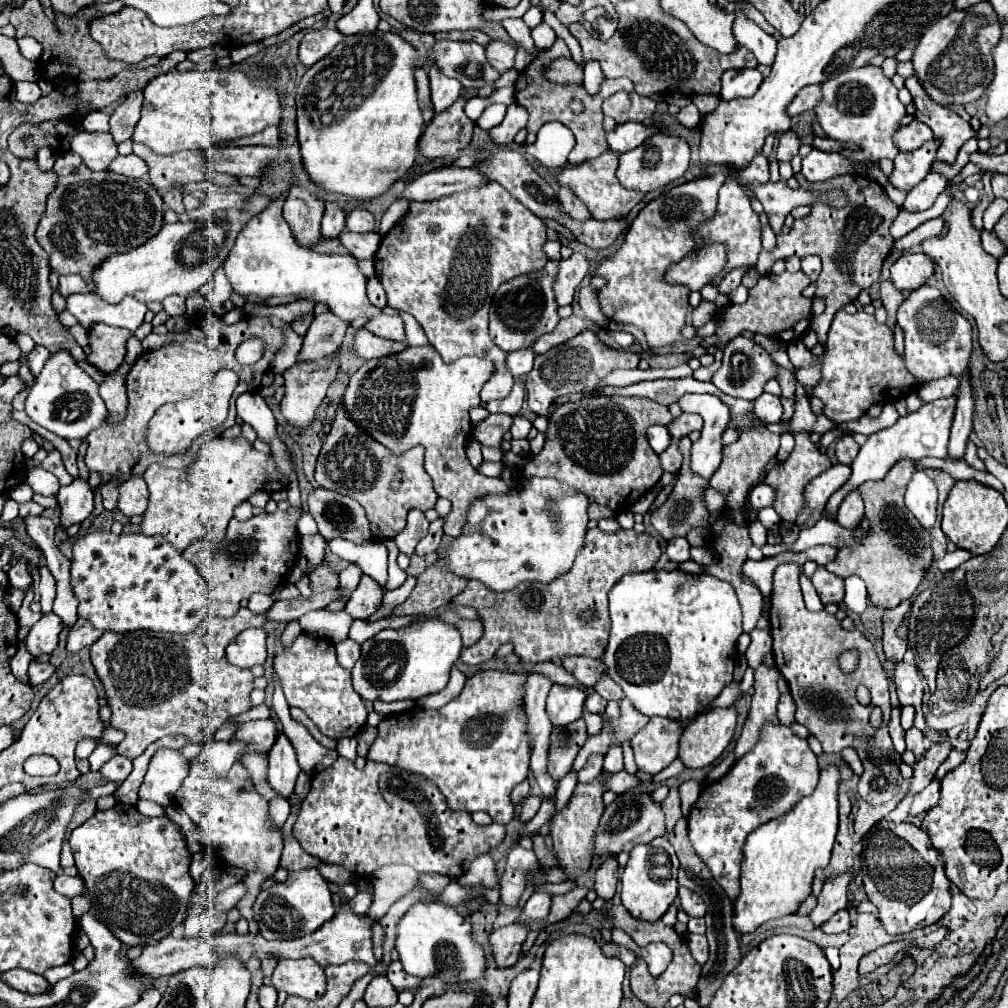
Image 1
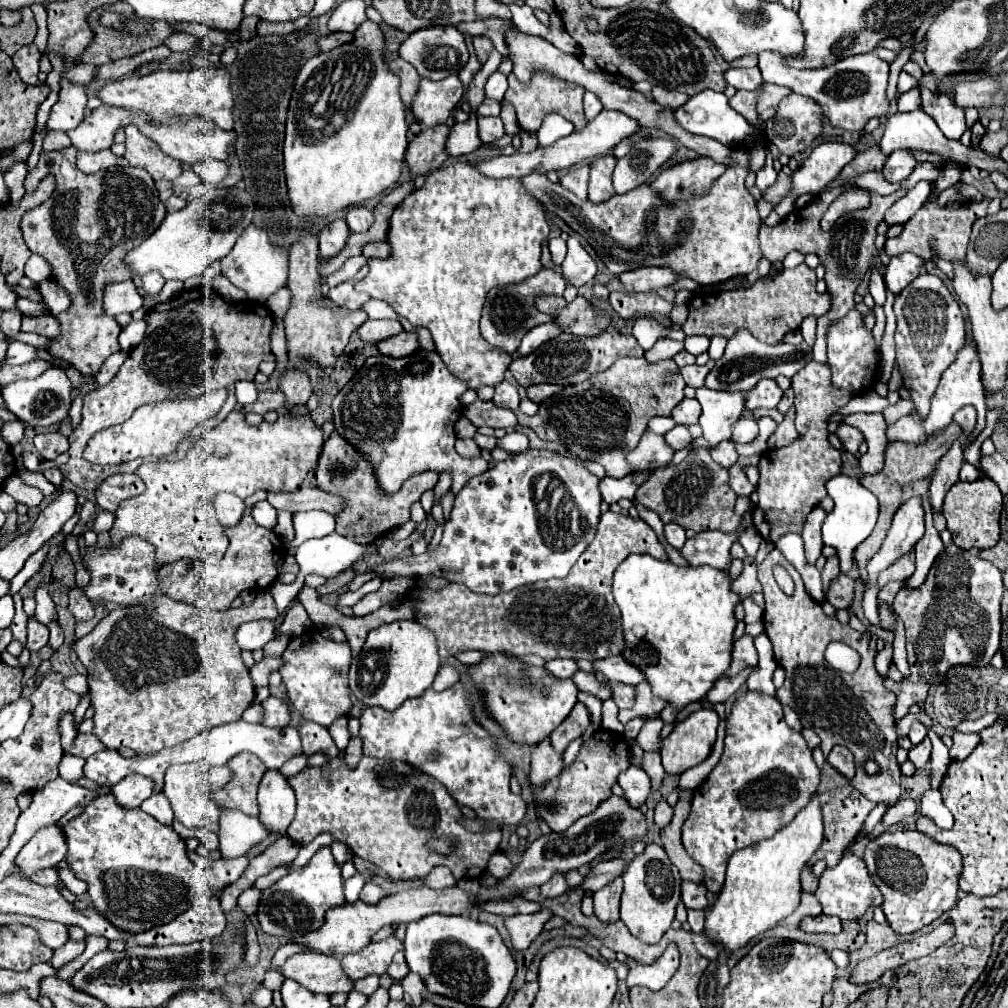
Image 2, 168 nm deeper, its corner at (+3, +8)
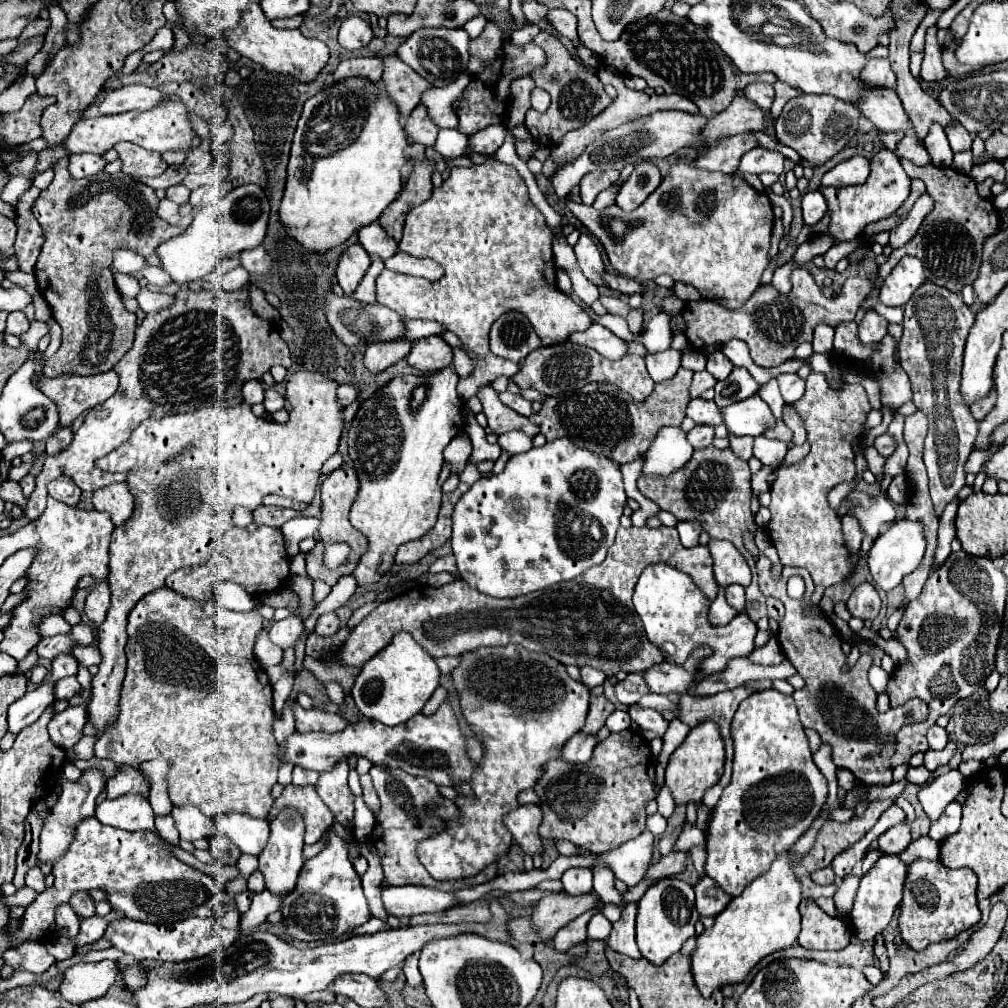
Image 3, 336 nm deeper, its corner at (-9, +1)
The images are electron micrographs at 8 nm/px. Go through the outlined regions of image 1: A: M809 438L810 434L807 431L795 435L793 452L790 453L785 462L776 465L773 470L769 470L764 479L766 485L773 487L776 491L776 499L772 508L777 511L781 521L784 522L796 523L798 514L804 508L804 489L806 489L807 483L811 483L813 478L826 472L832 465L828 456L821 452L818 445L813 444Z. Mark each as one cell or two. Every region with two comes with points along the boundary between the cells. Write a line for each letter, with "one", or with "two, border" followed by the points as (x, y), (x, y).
A: one

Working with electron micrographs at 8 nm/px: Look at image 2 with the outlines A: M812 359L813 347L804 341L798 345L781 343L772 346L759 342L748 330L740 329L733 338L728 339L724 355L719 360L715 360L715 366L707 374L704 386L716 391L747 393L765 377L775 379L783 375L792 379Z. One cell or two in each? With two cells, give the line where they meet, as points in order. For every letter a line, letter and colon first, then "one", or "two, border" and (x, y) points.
A: one

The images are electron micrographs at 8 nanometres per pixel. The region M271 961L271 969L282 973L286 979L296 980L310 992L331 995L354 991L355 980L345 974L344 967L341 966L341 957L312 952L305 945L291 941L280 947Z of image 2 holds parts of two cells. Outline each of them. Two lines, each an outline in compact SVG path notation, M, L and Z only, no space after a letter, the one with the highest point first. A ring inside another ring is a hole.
M288 942L284 946L280 947L274 954L271 962L271 969L277 971L278 973L282 973L283 964L286 963L285 961L292 957L293 955L297 954L307 954L310 950L305 947L305 945L300 945L299 943L295 942Z
M310 951L293 955L285 962L282 969L285 978L296 980L310 992L331 995L354 991L355 980L345 974L341 957Z

